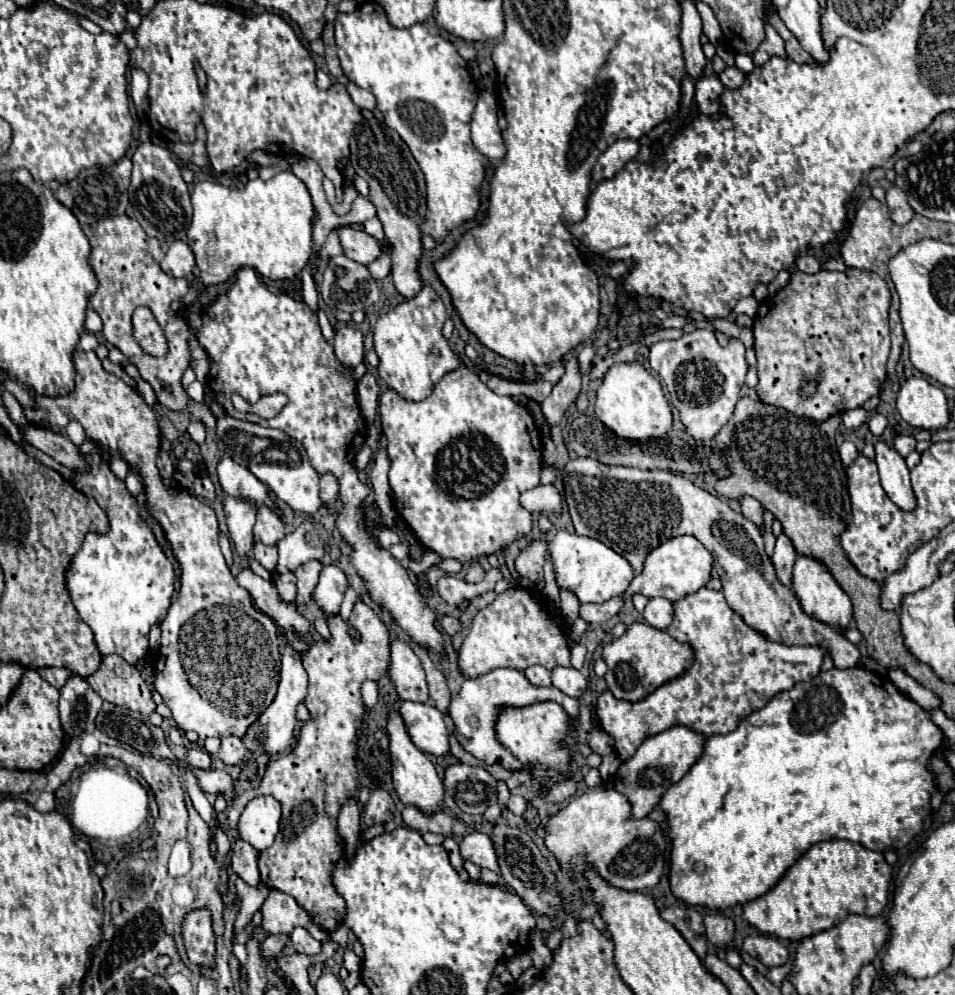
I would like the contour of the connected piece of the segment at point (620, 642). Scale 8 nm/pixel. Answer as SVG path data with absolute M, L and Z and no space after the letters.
M632 624L626 634L604 644L602 658L608 666L604 676L608 690L620 700L642 700L658 686L680 676L692 664L692 648L676 642L666 632L652 628L650 624Z

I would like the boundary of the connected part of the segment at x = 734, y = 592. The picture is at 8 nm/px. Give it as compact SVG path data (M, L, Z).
M572 458L566 462L564 474L564 484L568 484L572 492L568 512L576 532L580 536L596 538L622 554L630 562L634 574L642 572L644 558L658 544L680 534L696 536L714 558L726 602L748 626L762 632L766 638L788 646L826 646L828 656L840 670L858 666L859 649L840 632L802 612L794 592L778 582L774 566L764 552L758 526L734 512L726 502L694 486L682 474L668 470L644 472L638 468L606 466L592 458Z

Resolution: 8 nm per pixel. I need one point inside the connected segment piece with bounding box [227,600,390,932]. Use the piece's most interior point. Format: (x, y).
(313, 778)

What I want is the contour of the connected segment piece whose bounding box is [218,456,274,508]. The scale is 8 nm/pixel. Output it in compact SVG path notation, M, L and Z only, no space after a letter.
M224 456L218 464L218 478L226 494L230 496L246 496L254 504L266 504L270 508L272 500L268 498L268 488L244 466L234 462L232 458Z

